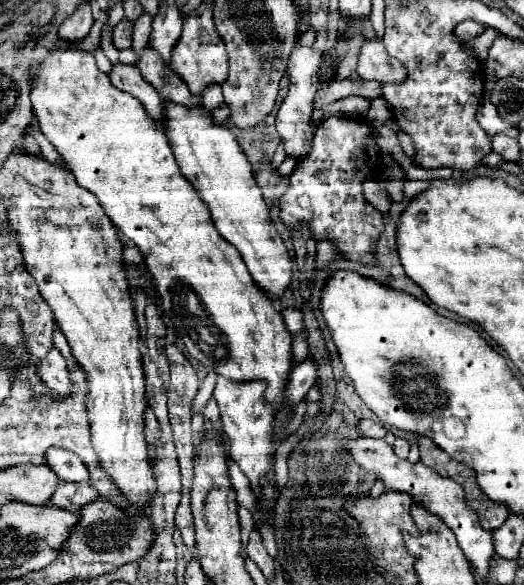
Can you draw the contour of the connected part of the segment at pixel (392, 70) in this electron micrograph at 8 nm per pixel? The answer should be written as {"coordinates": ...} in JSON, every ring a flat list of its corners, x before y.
{"coordinates":[[364,38,356,72,360,78,376,82,402,82,406,76,406,68,386,54,380,38]]}

